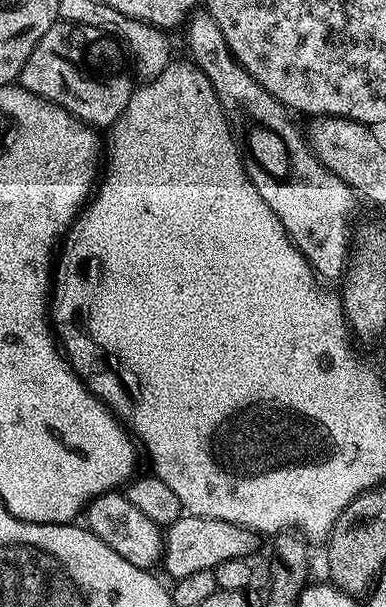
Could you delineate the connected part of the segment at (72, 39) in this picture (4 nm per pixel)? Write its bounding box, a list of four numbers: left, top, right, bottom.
[18,20,132,128]

